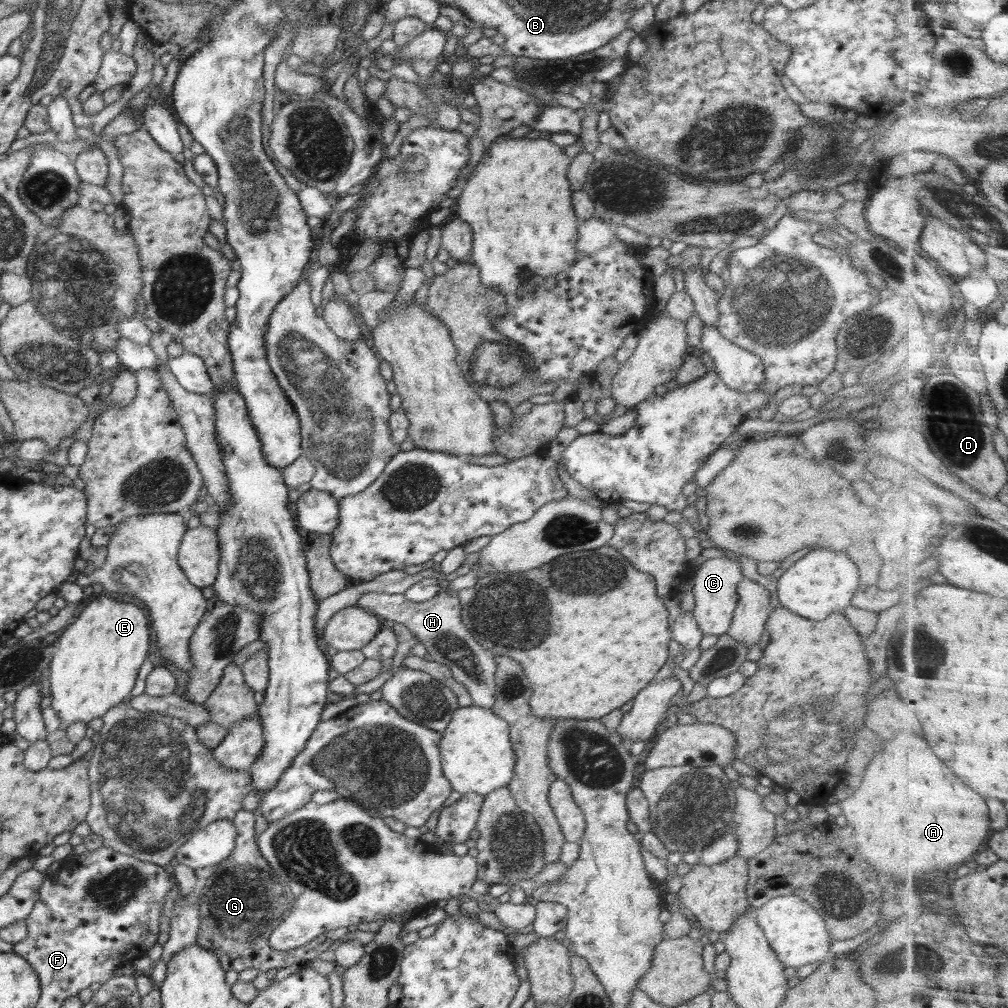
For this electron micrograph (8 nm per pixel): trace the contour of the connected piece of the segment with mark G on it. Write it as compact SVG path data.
M243 809L238 811L232 824L236 828L232 854L222 864L214 865L212 874L200 889L198 911L201 923L197 944L218 957L222 970L234 970L237 973L246 968L257 968L262 972L270 968L283 969L318 958L334 942L326 933L299 947L296 952L274 950L269 945L272 931L292 909L293 896L259 851L253 812Z

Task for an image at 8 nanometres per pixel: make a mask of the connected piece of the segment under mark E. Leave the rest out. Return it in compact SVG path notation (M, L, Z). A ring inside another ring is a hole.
M101 594L85 606L74 622L68 625L58 639L49 664L52 696L50 707L58 713L63 727L78 721L88 724L94 718L101 718L109 708L123 703L124 698L130 696L140 667L148 656L148 630L148 619L140 607Z

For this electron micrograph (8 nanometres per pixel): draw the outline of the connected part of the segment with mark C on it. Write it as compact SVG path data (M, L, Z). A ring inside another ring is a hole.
M727 557L706 559L706 562L696 567L691 579L693 581L693 597L695 598L695 607L691 613L700 630L705 635L727 634L739 599L737 586L743 579L739 562L729 560Z

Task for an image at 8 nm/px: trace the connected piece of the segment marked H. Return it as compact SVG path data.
M456 591L439 592L432 600L422 603L408 600L405 594L369 592L362 594L355 605L372 612L381 620L394 620L404 624L420 643L424 644L430 659L448 666L452 676L464 684L474 705L492 710L496 690L494 673L497 669L494 655L482 648L464 626L461 619L461 602Z

